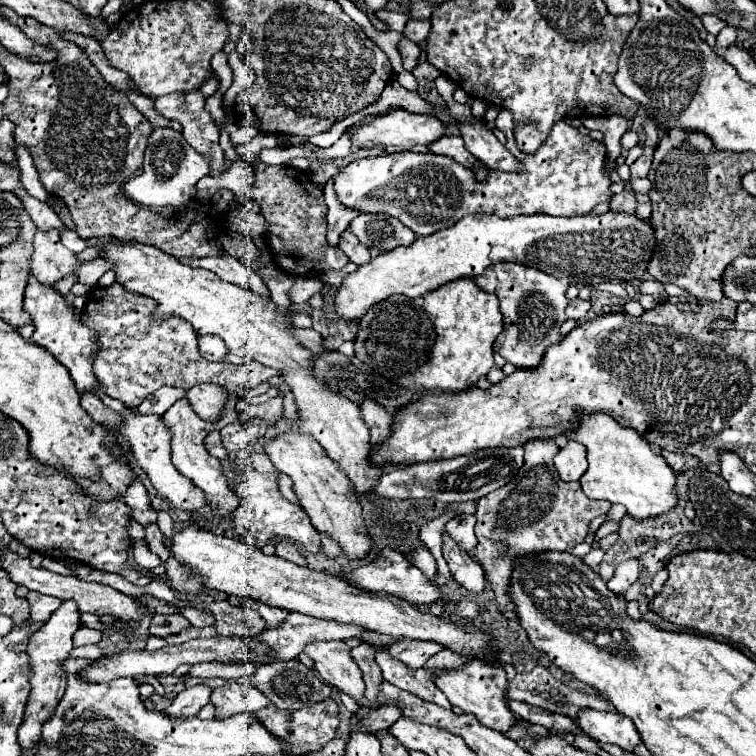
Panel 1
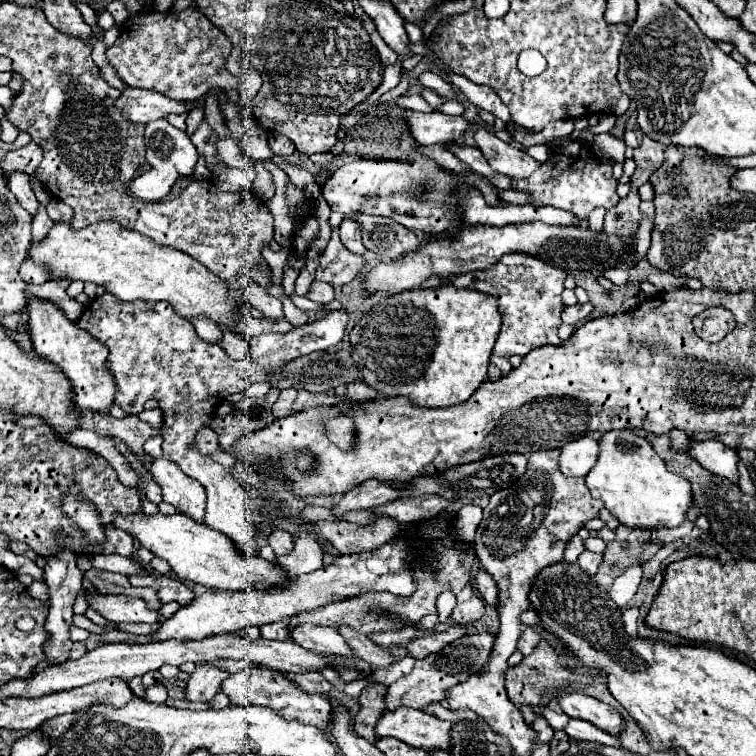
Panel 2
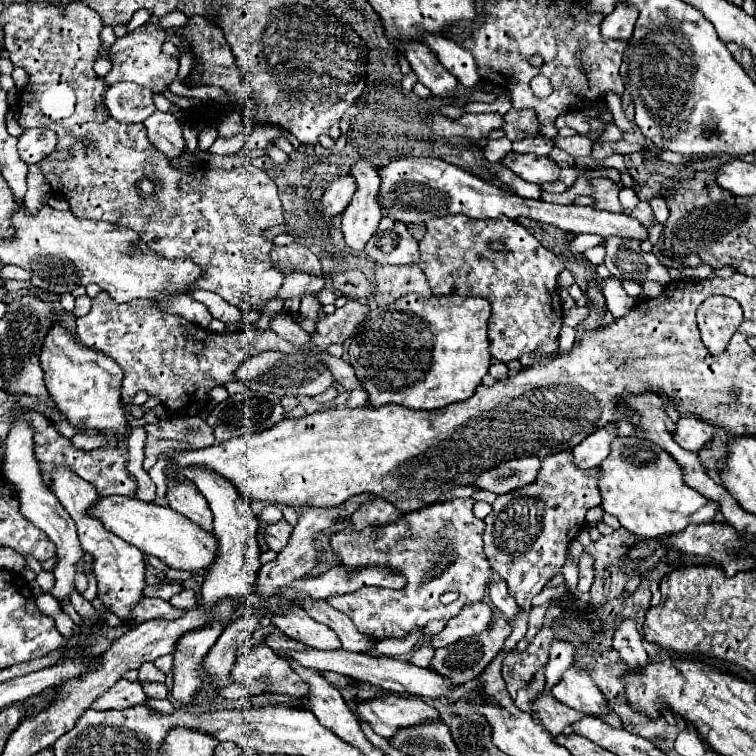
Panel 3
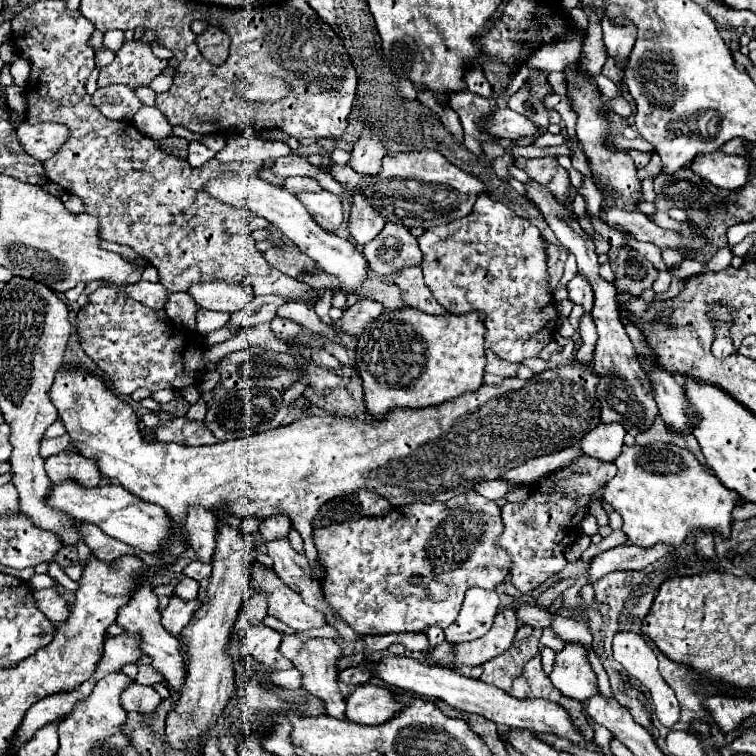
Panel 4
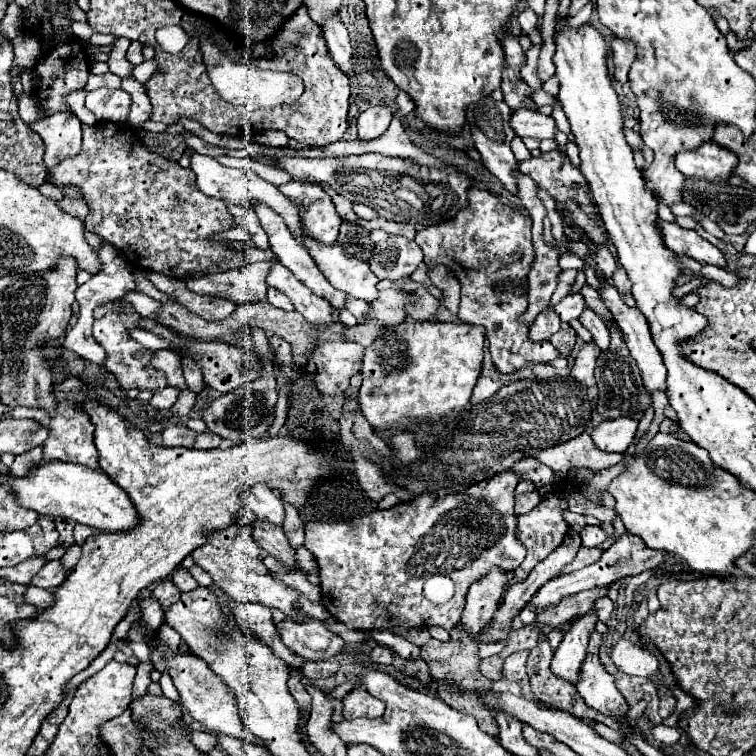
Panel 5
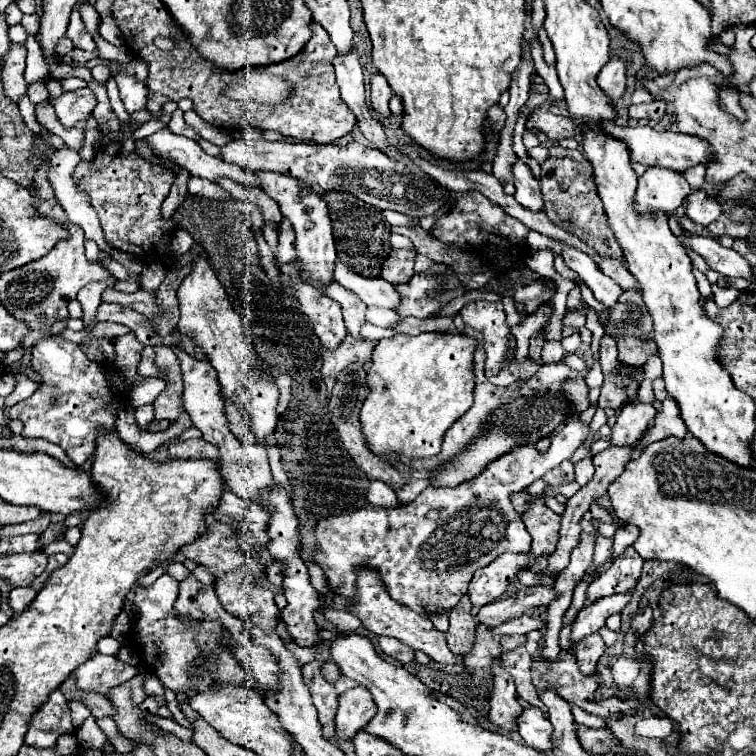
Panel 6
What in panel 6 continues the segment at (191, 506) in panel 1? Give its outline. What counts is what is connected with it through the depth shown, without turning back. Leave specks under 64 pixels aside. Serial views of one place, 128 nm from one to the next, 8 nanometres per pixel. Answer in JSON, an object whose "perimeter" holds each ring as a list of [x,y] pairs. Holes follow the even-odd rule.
{"perimeter":[[[206,516],[206,532],[192,544],[186,544],[182,552],[186,558],[206,566],[216,578],[224,576],[232,568],[242,566],[244,560],[250,558],[250,552],[242,552],[238,548],[236,532],[222,522],[216,522],[212,516]]]}

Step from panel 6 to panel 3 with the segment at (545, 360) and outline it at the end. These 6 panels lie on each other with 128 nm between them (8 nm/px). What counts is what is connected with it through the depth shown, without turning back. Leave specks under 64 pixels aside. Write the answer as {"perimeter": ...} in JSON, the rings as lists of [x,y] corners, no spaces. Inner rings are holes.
{"perimeter":[[[444,216],[444,218],[428,220],[426,228],[428,230],[426,230],[424,238],[420,240],[420,254],[422,256],[420,256],[418,264],[420,264],[422,272],[426,274],[426,278],[428,278],[432,294],[434,296],[484,296],[490,302],[492,314],[490,314],[490,320],[488,320],[488,340],[490,340],[490,352],[492,352],[494,358],[498,358],[502,362],[510,362],[510,360],[518,360],[526,352],[556,352],[558,350],[558,332],[560,332],[560,326],[562,326],[562,304],[560,304],[560,296],[558,296],[556,276],[560,274],[564,264],[552,250],[544,248],[526,226],[522,226],[516,220],[508,220],[506,216],[498,216],[496,220],[472,220],[468,216]],[[494,242],[502,242],[504,250],[500,250],[500,252],[490,250],[490,244],[494,244]]]}

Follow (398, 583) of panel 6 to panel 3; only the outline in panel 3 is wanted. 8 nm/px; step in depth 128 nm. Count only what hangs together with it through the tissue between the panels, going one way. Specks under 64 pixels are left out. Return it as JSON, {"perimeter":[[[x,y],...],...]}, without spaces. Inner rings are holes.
{"perimeter":[[[454,498],[406,512],[386,526],[362,530],[348,526],[334,532],[330,546],[346,568],[366,568],[368,564],[396,568],[406,578],[406,586],[400,590],[360,588],[344,596],[330,596],[328,604],[350,616],[354,626],[368,638],[384,640],[404,638],[412,630],[424,628],[430,620],[448,622],[458,616],[464,604],[482,600],[492,582],[492,566],[484,556],[484,520],[474,516],[474,502],[474,498]],[[450,590],[460,594],[458,600],[442,604],[440,596]]]}

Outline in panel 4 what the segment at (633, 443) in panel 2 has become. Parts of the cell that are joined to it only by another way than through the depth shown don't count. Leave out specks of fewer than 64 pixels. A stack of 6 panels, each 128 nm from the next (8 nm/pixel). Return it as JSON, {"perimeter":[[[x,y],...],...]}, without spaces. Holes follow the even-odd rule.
{"perimeter":[[[652,442],[648,446],[636,444],[634,448],[624,446],[622,454],[614,460],[614,464],[618,468],[618,474],[604,486],[604,502],[608,502],[622,516],[622,520],[624,520],[622,530],[632,544],[642,546],[642,548],[654,546],[658,542],[672,544],[672,546],[684,546],[686,538],[690,534],[694,534],[696,536],[696,540],[694,540],[696,554],[706,560],[716,558],[716,550],[714,550],[716,540],[704,540],[704,534],[718,532],[718,534],[722,534],[722,538],[730,536],[732,524],[734,524],[732,512],[742,502],[736,492],[724,488],[720,484],[720,480],[710,470],[706,470],[690,450],[680,448],[672,442],[666,442],[666,444]]]}

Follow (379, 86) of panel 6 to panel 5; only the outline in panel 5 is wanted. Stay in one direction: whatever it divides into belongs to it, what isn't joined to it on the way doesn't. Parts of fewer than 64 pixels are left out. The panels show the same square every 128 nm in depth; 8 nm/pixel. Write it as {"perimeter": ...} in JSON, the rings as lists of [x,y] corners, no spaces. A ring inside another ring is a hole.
{"perimeter":[[[386,104],[362,112],[358,118],[358,138],[370,140],[382,136],[390,126],[390,120],[392,120],[392,110]]]}

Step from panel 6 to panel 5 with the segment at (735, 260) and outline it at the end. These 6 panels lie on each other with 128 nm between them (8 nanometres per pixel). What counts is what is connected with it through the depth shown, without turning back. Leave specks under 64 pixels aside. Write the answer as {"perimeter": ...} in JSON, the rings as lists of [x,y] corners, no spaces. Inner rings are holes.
{"perimeter":[[[662,222],[658,226],[662,230],[664,244],[670,250],[674,250],[676,254],[686,254],[702,264],[728,268],[724,254],[714,244],[704,240],[696,230],[686,230],[686,228],[680,228],[678,224],[672,224],[672,222]]]}

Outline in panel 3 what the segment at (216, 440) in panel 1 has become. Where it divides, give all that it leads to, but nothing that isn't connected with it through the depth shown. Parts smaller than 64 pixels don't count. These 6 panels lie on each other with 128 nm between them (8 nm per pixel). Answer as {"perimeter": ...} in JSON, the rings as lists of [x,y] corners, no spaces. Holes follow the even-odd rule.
{"perimeter":[[[172,416],[154,424],[146,424],[144,428],[148,432],[144,470],[150,470],[162,452],[198,450],[216,444],[212,428],[198,416]],[[86,432],[86,434],[74,434],[70,438],[70,442],[80,448],[80,450],[92,450],[92,448],[102,448],[104,446],[104,436],[94,434],[94,432]]]}

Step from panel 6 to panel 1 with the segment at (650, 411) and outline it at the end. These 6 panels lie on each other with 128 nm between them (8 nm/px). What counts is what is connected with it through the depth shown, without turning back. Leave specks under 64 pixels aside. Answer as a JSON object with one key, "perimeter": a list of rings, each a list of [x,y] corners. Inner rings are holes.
{"perimeter":[[[570,440],[564,448],[560,448],[560,452],[554,456],[554,466],[560,474],[562,480],[570,482],[570,480],[580,480],[582,474],[588,468],[586,462],[586,448],[584,444],[578,444],[574,440]]]}

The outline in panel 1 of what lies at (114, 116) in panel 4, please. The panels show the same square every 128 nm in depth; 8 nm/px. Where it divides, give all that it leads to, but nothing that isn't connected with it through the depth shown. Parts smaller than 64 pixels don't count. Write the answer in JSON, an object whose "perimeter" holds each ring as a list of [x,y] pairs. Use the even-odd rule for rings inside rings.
{"perimeter":[[[200,90],[196,92],[180,92],[180,94],[168,94],[168,96],[160,96],[154,100],[154,108],[162,118],[172,118],[178,120],[184,126],[184,138],[186,142],[198,152],[202,154],[208,162],[210,162],[210,176],[222,176],[226,172],[226,158],[224,152],[220,148],[220,130],[214,124],[214,120],[210,118],[210,114],[204,110],[204,96],[200,94]]]}

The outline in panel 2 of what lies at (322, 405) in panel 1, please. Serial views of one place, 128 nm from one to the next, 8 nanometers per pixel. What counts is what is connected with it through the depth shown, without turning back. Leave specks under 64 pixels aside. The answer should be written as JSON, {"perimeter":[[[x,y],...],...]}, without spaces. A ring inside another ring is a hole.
{"perimeter":[[[54,222],[48,236],[44,240],[40,240],[40,244],[32,244],[28,258],[34,260],[36,264],[44,264],[50,270],[50,280],[96,282],[104,288],[112,288],[110,290],[112,294],[114,294],[114,288],[154,288],[152,296],[150,296],[152,300],[170,302],[176,310],[180,308],[180,316],[188,318],[188,320],[196,314],[206,314],[216,324],[220,324],[222,330],[232,330],[232,326],[228,326],[228,324],[232,324],[232,320],[230,320],[232,310],[242,310],[244,314],[250,314],[250,308],[242,308],[240,304],[232,302],[234,298],[228,294],[228,284],[222,278],[218,278],[216,274],[212,274],[208,268],[204,268],[198,260],[194,260],[192,256],[188,256],[180,250],[158,246],[134,230],[120,228],[120,224],[116,224],[116,222],[96,222],[96,224],[90,224],[80,230],[74,230],[72,224],[68,224],[68,222]],[[340,416],[340,418],[330,420],[326,424],[326,428],[328,428],[330,440],[338,448],[342,448],[342,450],[352,448],[352,444],[354,444],[354,424],[352,424],[352,420],[348,416]]]}

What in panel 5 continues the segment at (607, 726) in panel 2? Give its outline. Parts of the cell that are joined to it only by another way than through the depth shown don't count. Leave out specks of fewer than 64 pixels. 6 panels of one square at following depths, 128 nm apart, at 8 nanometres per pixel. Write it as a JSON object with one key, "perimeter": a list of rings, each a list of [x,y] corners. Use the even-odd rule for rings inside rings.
{"perimeter":[[[588,612],[572,622],[572,628],[564,634],[554,658],[552,658],[552,672],[572,684],[578,682],[580,664],[586,658],[586,646],[590,634],[596,630],[598,614]]]}

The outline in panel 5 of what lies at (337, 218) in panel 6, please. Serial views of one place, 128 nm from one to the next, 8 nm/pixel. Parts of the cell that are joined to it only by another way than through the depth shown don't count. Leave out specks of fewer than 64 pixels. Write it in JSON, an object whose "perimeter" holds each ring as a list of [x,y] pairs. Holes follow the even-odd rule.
{"perimeter":[[[342,220],[338,242],[342,244],[344,252],[348,252],[348,256],[360,256],[360,260],[368,262],[372,258],[372,248],[374,248],[368,236],[370,232],[366,228],[356,226],[350,220]]]}

